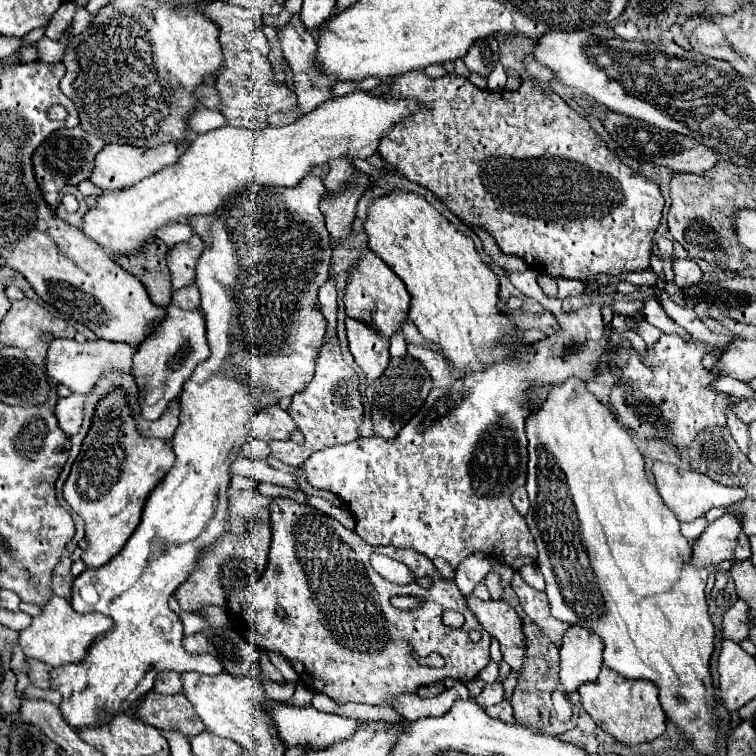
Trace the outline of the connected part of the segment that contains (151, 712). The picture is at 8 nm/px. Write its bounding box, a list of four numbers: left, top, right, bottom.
[134,690,204,739]

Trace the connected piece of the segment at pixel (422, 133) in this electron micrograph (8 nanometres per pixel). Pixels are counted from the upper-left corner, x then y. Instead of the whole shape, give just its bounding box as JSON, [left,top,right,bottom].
[378,70,664,282]

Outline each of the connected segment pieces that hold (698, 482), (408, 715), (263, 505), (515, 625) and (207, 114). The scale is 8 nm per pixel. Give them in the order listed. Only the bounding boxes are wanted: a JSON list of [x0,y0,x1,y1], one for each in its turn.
[[652,462,746,522],[394,684,470,722],[228,488,274,536],[468,596,526,670],[188,108,226,138]]

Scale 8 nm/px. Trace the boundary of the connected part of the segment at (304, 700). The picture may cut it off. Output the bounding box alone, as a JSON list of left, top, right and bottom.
[288,682,314,706]

